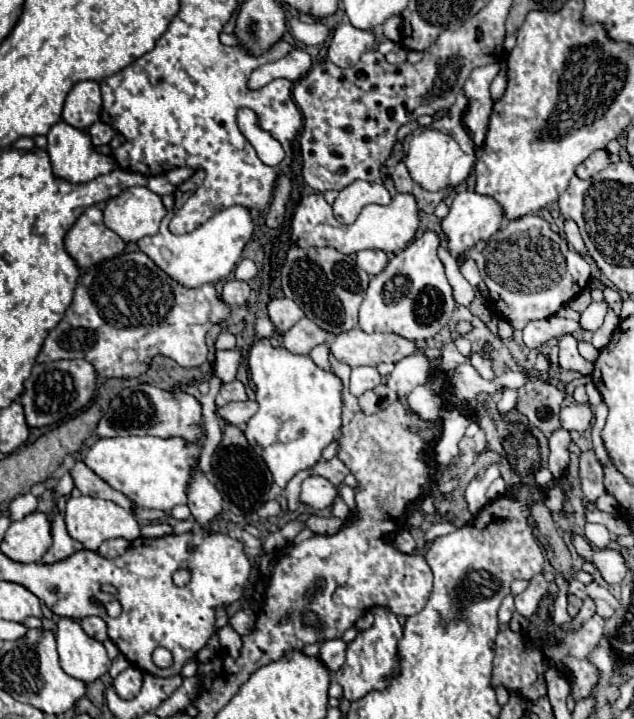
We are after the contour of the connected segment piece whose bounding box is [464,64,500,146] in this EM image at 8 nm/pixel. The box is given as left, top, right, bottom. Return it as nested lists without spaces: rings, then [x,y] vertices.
[[[488,64],[486,72],[484,70],[472,72],[464,84],[464,94],[468,98],[464,126],[468,128],[476,146],[482,146],[486,130],[488,130],[488,118],[490,118],[492,104],[494,104],[490,96],[490,84],[494,76],[498,74],[498,70],[500,70],[498,64]]]

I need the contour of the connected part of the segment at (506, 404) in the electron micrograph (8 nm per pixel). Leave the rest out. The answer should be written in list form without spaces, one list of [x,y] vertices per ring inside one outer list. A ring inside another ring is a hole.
[[[510,390],[510,392],[504,394],[504,396],[500,398],[500,402],[498,402],[498,410],[500,410],[500,414],[506,414],[506,412],[510,412],[510,410],[516,406],[518,392],[516,392],[516,390]],[[510,392],[514,392],[514,396],[510,396]]]

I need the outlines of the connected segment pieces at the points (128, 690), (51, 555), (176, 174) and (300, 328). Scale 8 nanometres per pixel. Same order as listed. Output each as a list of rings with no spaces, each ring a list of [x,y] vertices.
[[[130,666],[130,668],[126,668],[122,674],[118,674],[114,678],[112,686],[114,686],[114,690],[116,690],[116,694],[120,698],[126,698],[126,700],[134,698],[142,688],[142,672],[138,668]]]
[[[56,514],[52,520],[52,538],[54,538],[54,544],[44,554],[42,564],[56,564],[58,560],[66,560],[66,556],[72,556],[74,552],[82,550],[82,544],[76,542],[74,538],[70,538],[64,518],[60,514]]]
[[[174,168],[174,170],[170,170],[168,172],[168,180],[174,184],[174,186],[178,186],[178,184],[182,184],[184,180],[188,180],[190,176],[194,174],[194,170],[192,168]]]
[[[302,318],[298,324],[282,334],[282,346],[294,354],[308,354],[312,346],[326,342],[326,338],[328,334],[324,330],[320,330],[308,318]]]

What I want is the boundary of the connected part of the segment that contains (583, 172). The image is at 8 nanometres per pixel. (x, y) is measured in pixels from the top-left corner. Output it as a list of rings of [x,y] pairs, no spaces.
[[[596,150],[594,154],[590,154],[578,168],[576,168],[576,176],[578,178],[592,178],[596,176],[600,170],[604,170],[610,164],[608,152],[606,150]]]

